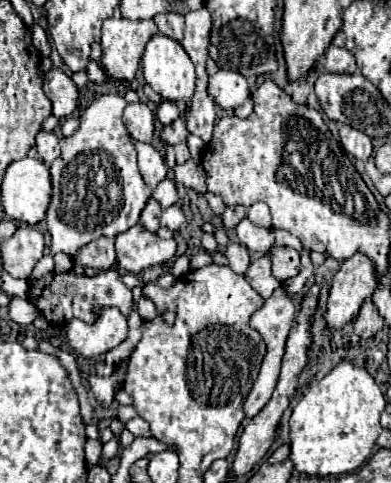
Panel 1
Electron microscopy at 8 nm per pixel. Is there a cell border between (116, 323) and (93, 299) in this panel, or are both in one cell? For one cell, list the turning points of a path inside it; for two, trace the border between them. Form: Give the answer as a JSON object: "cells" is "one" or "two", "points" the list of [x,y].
{"cells":"two","points":[[65,328],[72,318],[79,318],[91,323],[94,322],[97,318],[97,311],[106,306],[120,309],[120,312],[127,317]]}

